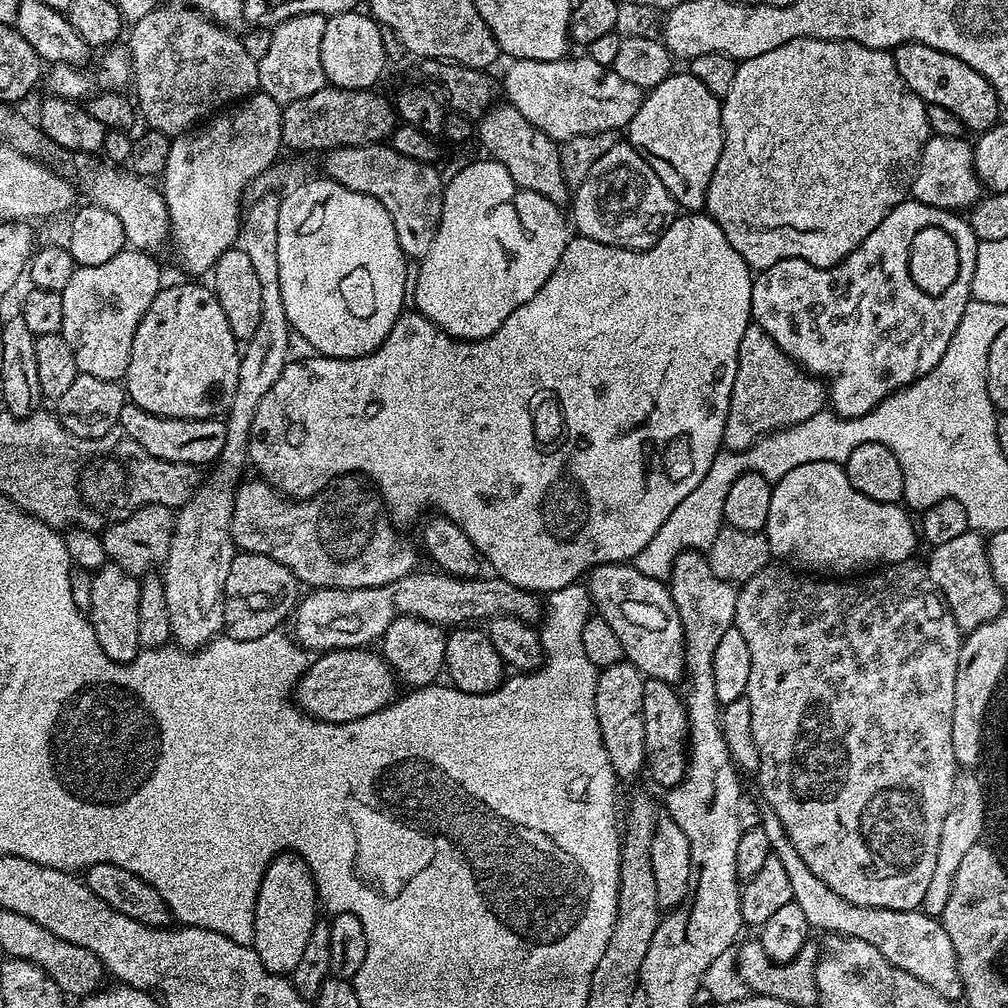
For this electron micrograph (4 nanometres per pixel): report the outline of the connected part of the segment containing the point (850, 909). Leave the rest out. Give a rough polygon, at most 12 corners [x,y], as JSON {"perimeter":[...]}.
{"perimeter":[[760,805],[760,829],[811,929],[858,938],[947,1000],[957,952],[921,909],[858,906],[802,861]]}

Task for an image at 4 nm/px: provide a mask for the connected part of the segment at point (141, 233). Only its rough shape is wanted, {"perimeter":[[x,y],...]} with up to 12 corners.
{"perimeter":[[76,154],[74,184],[122,222],[135,251],[170,236],[163,191],[92,154]]}

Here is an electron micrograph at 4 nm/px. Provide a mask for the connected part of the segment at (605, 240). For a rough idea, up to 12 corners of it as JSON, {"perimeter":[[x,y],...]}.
{"perimeter":[[627,142],[590,166],[570,220],[594,242],[637,250],[678,215]]}

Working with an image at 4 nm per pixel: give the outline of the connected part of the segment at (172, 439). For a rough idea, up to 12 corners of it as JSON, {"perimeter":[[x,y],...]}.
{"perimeter":[[125,402],[119,431],[146,454],[211,465],[224,420],[166,418]]}

